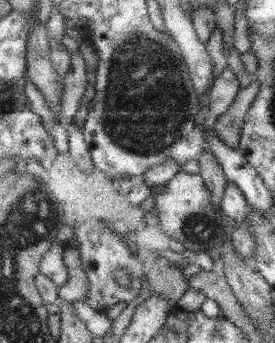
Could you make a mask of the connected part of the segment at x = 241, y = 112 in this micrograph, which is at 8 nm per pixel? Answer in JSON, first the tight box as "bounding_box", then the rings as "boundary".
{"bounding_box":[210,79,258,150],"boundary":[[[252,79],[249,85],[238,89],[226,112],[211,120],[210,128],[214,130],[216,137],[234,150],[239,146],[240,130],[257,90],[258,83]]]}

